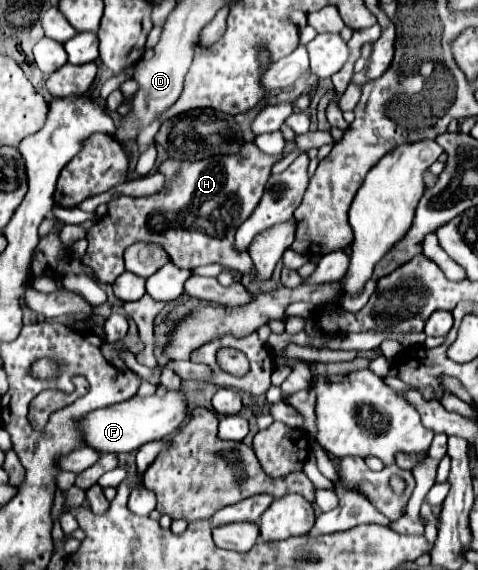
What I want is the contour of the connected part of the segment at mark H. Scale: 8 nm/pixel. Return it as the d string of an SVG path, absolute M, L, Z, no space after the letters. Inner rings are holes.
M314 131L314 133L296 135L294 141L286 141L284 151L278 153L278 155L266 155L254 143L244 143L240 147L240 153L244 153L244 155L240 155L240 153L236 153L236 155L216 155L216 157L208 157L208 159L200 159L200 161L166 159L158 167L158 173L162 173L166 177L162 191L158 191L158 195L148 195L148 197L118 197L118 199L112 199L108 203L108 213L102 219L98 219L94 223L94 227L86 233L88 249L82 257L82 261L86 263L86 267L90 267L98 275L100 283L114 283L116 277L124 273L124 259L122 259L124 249L130 247L136 241L152 241L152 243L162 245L164 251L170 255L172 263L178 265L180 269L192 271L200 265L222 263L224 267L232 267L232 269L238 269L240 273L248 275L254 265L252 265L250 255L242 255L242 251L234 251L234 233L256 209L256 205L258 205L258 201L264 193L264 185L270 177L270 169L280 159L284 159L288 153L292 153L294 149L308 151L310 147L322 147L326 143L330 143L330 145L334 143L330 131Z

